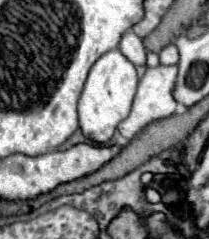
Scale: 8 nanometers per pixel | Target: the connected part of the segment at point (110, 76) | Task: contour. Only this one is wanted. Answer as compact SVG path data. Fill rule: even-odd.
M118 48L108 50L94 62L94 66L90 68L88 80L84 84L82 96L78 100L79 128L88 140L96 144L106 144L112 138L116 126L130 112L130 106L136 94L136 84L138 84L136 68Z

